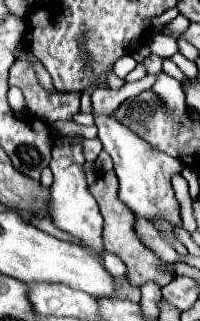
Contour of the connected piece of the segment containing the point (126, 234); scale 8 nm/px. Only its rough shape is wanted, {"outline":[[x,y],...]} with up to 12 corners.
{"outline":[[106,172],[90,184],[104,218],[104,248],[132,286],[166,286],[174,274],[134,232]]}

